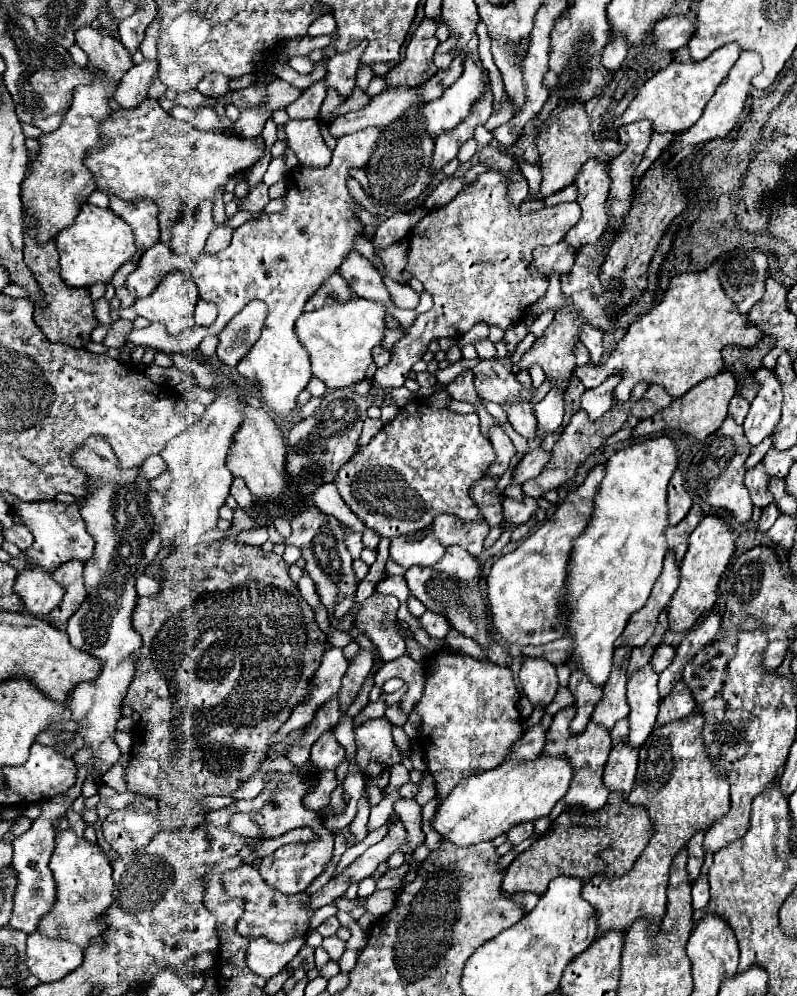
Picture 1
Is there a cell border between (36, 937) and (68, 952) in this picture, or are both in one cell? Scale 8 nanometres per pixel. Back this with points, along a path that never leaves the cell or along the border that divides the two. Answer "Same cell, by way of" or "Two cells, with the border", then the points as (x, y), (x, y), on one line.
Same cell, by way of (51, 944)

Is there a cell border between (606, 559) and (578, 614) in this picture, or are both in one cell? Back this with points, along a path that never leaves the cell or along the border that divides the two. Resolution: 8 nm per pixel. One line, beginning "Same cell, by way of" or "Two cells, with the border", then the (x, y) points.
Same cell, by way of (603, 590)

